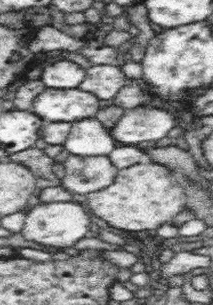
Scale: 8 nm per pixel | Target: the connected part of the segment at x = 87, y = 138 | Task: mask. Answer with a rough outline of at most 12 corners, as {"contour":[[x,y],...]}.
{"contour":[[96,118],[72,124],[62,144],[70,155],[102,157],[116,149]]}

